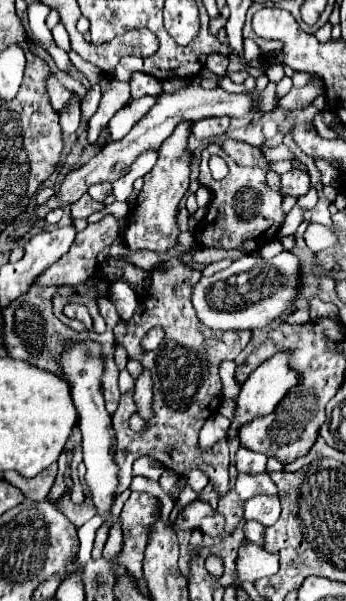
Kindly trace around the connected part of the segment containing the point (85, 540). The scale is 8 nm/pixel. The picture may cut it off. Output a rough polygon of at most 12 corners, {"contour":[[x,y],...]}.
{"contour":[[93,516],[79,528],[77,564],[91,560],[95,532],[103,526],[101,516]]}

